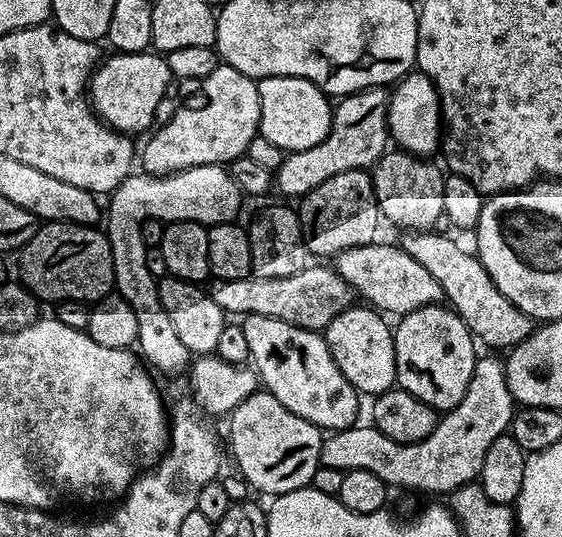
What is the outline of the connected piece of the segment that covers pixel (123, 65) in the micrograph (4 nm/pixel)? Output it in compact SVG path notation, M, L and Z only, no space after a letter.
M113 52L110 55L109 59L106 57L94 70L93 77L89 80L87 97L102 122L118 130L120 134L144 135L154 125L153 117L156 116L157 109L160 108L161 101L169 90L169 82L174 81L174 76L165 57L157 52L143 54Z

